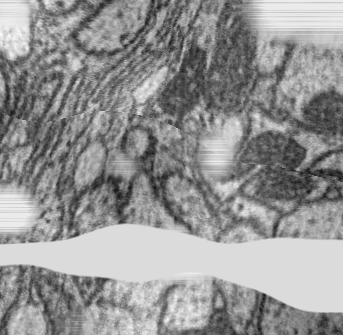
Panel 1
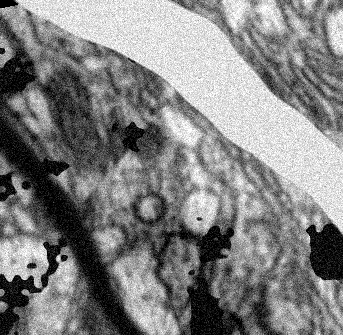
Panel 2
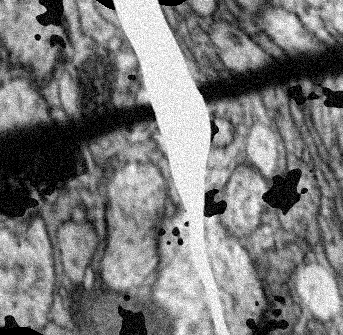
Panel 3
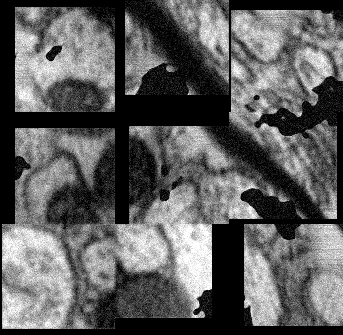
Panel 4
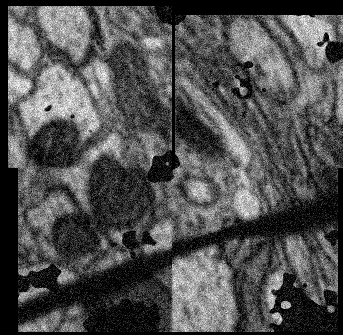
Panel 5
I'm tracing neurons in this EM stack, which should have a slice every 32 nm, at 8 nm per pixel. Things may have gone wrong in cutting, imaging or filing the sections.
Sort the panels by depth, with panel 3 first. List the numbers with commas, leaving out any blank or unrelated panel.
3, 4, 5, 2, 1

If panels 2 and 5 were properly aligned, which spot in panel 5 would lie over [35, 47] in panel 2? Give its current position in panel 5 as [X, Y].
[106, 23]

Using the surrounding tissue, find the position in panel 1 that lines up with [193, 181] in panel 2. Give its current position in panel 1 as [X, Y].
[100, 129]

